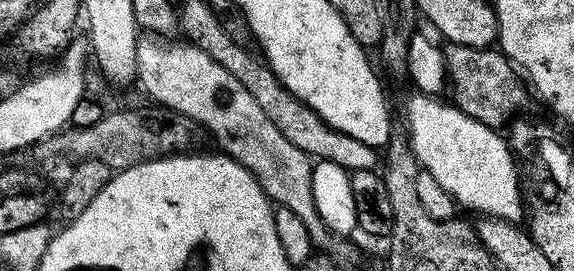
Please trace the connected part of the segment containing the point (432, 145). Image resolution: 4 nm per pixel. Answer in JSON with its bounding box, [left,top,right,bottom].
[406,92,524,223]

